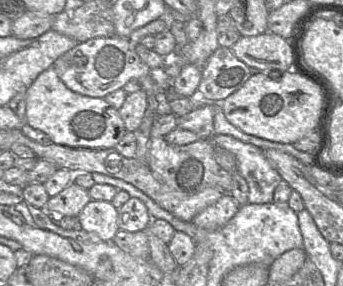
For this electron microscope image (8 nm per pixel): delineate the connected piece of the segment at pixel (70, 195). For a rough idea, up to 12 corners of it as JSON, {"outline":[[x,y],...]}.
{"outline":[[71,182],[48,199],[51,216],[77,217],[90,200],[87,189]]}

